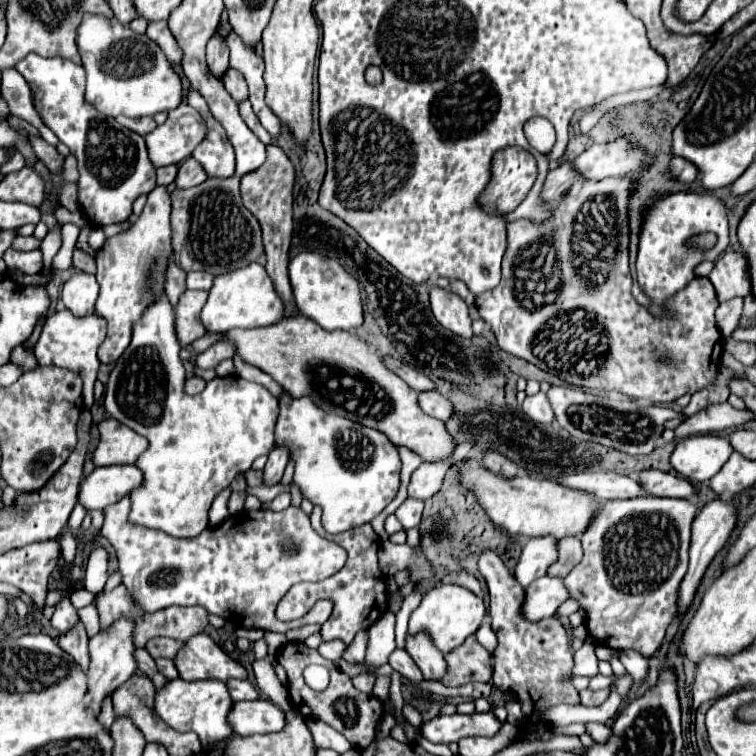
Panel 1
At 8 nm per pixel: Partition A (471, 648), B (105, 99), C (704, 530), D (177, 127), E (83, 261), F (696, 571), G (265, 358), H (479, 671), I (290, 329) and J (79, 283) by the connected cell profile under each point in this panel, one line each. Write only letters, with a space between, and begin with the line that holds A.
A H
B
C F
D
E
G I
J

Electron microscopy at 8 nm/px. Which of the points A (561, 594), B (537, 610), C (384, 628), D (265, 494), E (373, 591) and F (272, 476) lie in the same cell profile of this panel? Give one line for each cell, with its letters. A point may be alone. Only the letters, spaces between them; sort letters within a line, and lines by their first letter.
A B
C
D
E
F

